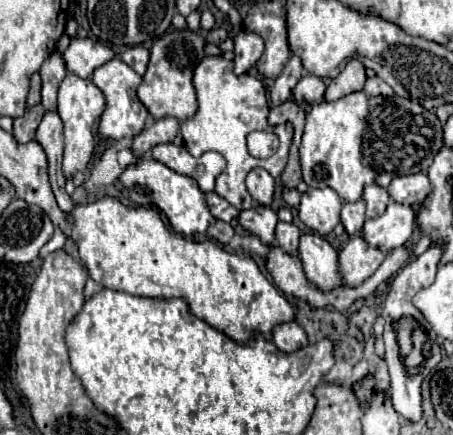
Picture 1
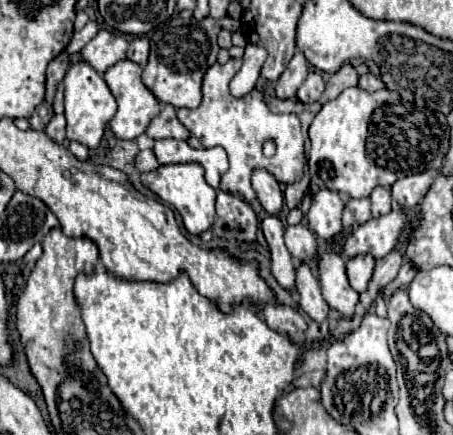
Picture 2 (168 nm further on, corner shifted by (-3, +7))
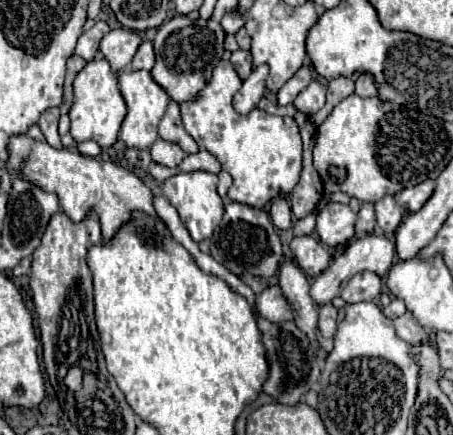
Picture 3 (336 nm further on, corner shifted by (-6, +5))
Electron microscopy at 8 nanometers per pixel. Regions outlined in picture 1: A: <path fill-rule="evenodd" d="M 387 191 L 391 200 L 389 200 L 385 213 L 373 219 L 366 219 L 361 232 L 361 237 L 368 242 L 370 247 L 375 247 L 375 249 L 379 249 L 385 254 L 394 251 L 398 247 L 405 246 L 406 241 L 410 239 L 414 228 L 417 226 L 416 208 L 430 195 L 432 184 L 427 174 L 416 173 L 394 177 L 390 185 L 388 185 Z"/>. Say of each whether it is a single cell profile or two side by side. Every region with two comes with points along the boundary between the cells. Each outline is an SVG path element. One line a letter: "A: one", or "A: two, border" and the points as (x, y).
A: two, border (391, 200), (402, 202), (415, 208)

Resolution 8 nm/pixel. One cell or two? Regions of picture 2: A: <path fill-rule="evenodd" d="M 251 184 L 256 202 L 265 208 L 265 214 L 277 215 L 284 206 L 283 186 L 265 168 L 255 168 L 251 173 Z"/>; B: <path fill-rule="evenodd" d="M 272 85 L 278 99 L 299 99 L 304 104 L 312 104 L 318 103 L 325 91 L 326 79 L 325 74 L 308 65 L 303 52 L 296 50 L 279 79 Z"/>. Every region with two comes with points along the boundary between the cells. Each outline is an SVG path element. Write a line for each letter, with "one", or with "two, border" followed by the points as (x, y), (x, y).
A: one
B: two, border (311, 68), (296, 89), (296, 98)

